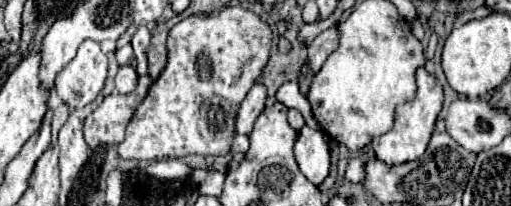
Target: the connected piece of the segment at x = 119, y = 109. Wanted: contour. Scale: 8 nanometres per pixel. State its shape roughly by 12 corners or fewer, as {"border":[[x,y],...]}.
{"border":[[147,75],[129,95],[111,93],[85,119],[91,149],[117,145],[151,87]]}

